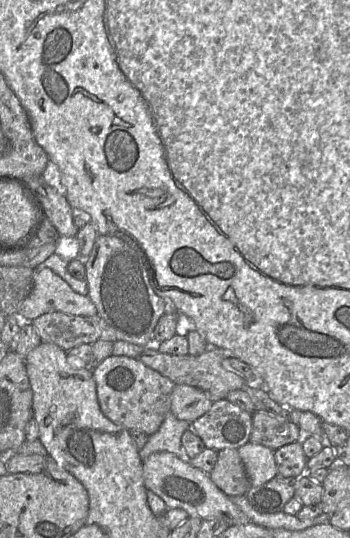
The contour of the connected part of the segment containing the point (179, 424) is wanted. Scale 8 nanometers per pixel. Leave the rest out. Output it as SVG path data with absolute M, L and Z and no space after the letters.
M169 412L159 430L148 436L145 446L139 450L142 463L151 454L160 451L171 452L181 460L189 462L190 458L181 444L181 437L188 429L191 429L190 423L177 419Z

